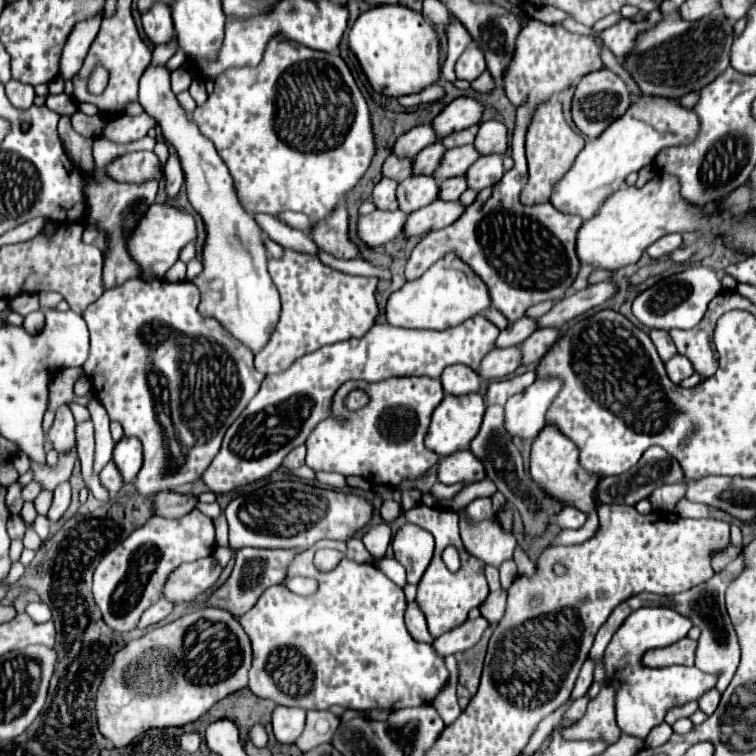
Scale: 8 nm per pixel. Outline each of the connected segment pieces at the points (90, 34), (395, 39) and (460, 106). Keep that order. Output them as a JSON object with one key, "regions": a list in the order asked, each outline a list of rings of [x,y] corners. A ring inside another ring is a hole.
{"regions":[[[[102,12],[98,16],[86,20],[86,22],[76,24],[76,28],[72,30],[72,34],[70,34],[60,58],[59,76],[62,79],[71,80],[76,75],[76,72],[82,68],[84,56],[86,56],[92,40],[98,34],[100,20],[102,20]]],[[[382,4],[358,16],[348,34],[350,50],[356,54],[370,86],[384,96],[418,94],[440,78],[440,38],[434,24],[418,10],[400,4]]],[[[456,98],[454,102],[450,102],[434,120],[430,126],[434,126],[434,132],[438,134],[438,142],[452,132],[458,130],[466,130],[474,124],[480,122],[484,106],[474,100],[474,98]]]]}

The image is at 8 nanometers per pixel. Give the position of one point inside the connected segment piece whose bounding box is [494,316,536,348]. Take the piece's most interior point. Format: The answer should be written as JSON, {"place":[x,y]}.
{"place":[516,333]}

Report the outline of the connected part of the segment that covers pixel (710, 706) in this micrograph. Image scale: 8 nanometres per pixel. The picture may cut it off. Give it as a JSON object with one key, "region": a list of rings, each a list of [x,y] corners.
{"region":[[[710,688],[708,692],[704,692],[704,694],[700,696],[700,700],[698,700],[700,710],[702,710],[704,714],[708,714],[708,716],[716,710],[718,702],[720,702],[720,692],[718,692],[716,688]]]}

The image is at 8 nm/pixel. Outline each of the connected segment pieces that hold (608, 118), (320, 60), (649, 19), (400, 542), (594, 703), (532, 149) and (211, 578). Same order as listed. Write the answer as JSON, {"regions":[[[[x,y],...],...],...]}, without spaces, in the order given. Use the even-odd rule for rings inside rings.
{"regions":[[[[604,68],[586,74],[576,84],[572,96],[572,120],[582,134],[586,134],[588,138],[598,138],[610,126],[610,122],[614,122],[628,110],[628,106],[630,106],[630,92],[626,84],[612,70]]],[[[270,38],[258,66],[226,70],[206,104],[198,106],[192,116],[200,132],[214,142],[236,182],[238,198],[250,214],[294,210],[318,222],[358,184],[376,152],[370,112],[346,62],[336,54],[298,46],[298,42],[286,42],[286,38]]],[[[652,10],[650,14],[644,14],[640,12],[638,16],[630,18],[630,20],[620,20],[614,26],[604,30],[598,36],[604,41],[605,44],[610,45],[613,49],[618,49],[618,58],[624,58],[632,48],[634,48],[634,42],[636,42],[636,36],[648,28],[652,28],[654,24],[658,24],[662,18],[660,10]]],[[[406,522],[394,534],[392,548],[394,548],[394,558],[406,568],[408,584],[418,584],[432,560],[432,552],[434,552],[432,534]]],[[[604,686],[596,698],[588,702],[586,714],[570,728],[562,732],[564,738],[578,738],[578,740],[606,740],[614,744],[620,736],[620,728],[616,724],[614,712],[614,690]]],[[[546,102],[540,106],[532,118],[532,124],[526,134],[526,158],[528,158],[528,170],[530,178],[528,184],[524,186],[520,198],[522,204],[542,204],[550,200],[552,188],[556,182],[562,180],[562,176],[572,168],[576,156],[584,148],[584,140],[578,132],[574,132],[564,116],[562,116],[562,106],[560,102]]],[[[206,556],[206,558],[200,558],[198,562],[182,564],[170,574],[162,596],[174,604],[190,602],[200,592],[208,590],[218,580],[220,572],[222,572],[222,566],[216,562],[214,556]]]]}

